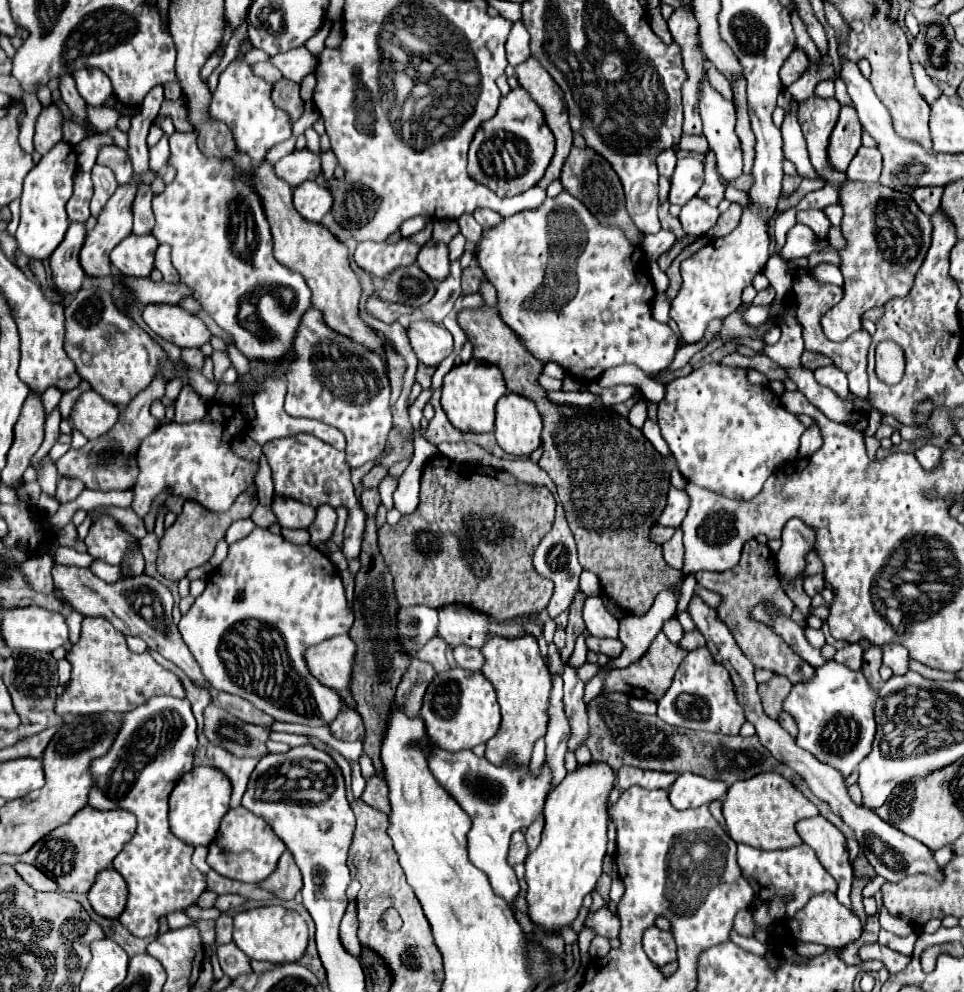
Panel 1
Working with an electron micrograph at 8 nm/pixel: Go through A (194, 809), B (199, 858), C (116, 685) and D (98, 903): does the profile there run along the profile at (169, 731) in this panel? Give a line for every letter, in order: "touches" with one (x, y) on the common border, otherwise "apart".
A: touches (168, 812)
B: touches (195, 865)
C: touches (152, 697)
D: touches (126, 886)

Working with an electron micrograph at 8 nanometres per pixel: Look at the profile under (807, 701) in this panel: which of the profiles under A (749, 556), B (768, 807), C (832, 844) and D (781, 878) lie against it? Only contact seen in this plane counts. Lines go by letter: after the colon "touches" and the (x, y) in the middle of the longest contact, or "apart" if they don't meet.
A: touches (806, 680)
B: apart
C: apart
D: apart

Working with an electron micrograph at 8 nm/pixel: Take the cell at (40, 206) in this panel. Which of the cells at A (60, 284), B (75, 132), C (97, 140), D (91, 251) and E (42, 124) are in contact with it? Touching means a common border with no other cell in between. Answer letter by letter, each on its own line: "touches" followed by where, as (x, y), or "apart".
A: touches (62, 241)
B: touches (68, 143)
C: touches (77, 157)
D: apart
E: touches (53, 146)

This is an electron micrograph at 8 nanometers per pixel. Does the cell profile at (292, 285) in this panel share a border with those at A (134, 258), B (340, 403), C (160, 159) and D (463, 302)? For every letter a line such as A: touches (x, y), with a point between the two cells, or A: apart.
A: touches (155, 237)
B: touches (310, 418)
C: touches (169, 150)
D: apart

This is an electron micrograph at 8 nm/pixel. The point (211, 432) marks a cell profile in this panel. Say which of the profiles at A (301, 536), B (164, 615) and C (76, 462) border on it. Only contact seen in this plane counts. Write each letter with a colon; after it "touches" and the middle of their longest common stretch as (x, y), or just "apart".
A: apart
B: apart
C: touches (153, 432)

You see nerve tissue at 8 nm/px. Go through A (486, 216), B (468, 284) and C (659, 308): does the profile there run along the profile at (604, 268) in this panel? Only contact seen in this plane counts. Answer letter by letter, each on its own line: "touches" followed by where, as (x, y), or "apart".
A: touches (494, 225)
B: touches (481, 270)
C: touches (653, 314)

